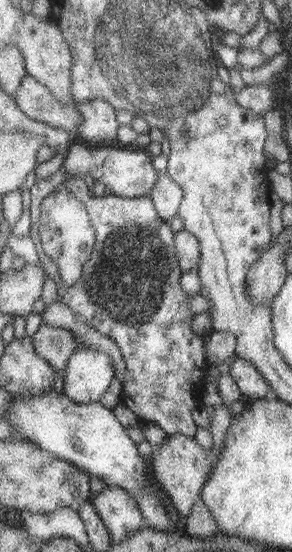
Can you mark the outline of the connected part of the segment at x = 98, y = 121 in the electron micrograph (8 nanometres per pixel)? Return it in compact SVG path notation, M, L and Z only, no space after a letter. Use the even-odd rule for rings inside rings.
M88 100L79 102L76 107L84 114L84 123L78 127L77 136L96 145L103 141L118 140L118 127L121 123L118 121L117 109L113 105L104 100Z

